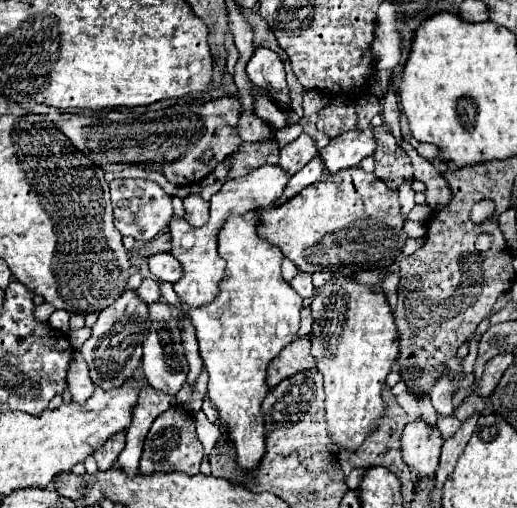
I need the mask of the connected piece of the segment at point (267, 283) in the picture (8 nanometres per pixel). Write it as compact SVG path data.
M249 212L245 216L235 216L225 222L225 226L219 232L219 254L223 260L227 260L225 278L221 282L219 294L213 302L201 306L201 308L185 308L181 300L169 282L160 282L161 296L169 304L176 306L183 312L187 310L187 316L191 318L196 330L196 339L199 342L199 354L203 358L205 370L209 374L209 386L207 396L215 410L219 412L219 420L225 426L225 434L235 446L237 452L237 464L243 470L253 470L261 462L261 456L265 456L265 420L261 412L261 404L265 396L269 394L267 384L267 368L271 360L295 338L299 330L299 310L301 310L301 296L283 280L281 276L281 262L283 254L277 246L269 244L267 240L257 236L257 212Z

